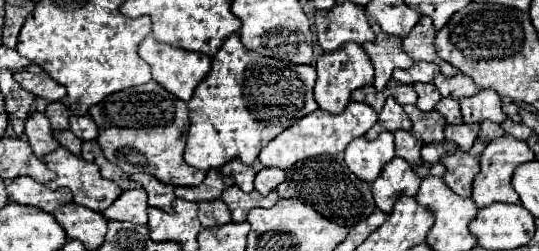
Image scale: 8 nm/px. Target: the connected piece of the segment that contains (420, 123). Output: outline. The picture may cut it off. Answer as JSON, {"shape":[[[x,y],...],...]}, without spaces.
{"shape":[[[405,105],[405,113],[413,121],[413,135],[421,139],[423,143],[439,143],[443,141],[443,129],[445,129],[445,117],[437,111],[419,111],[415,105]]]}

